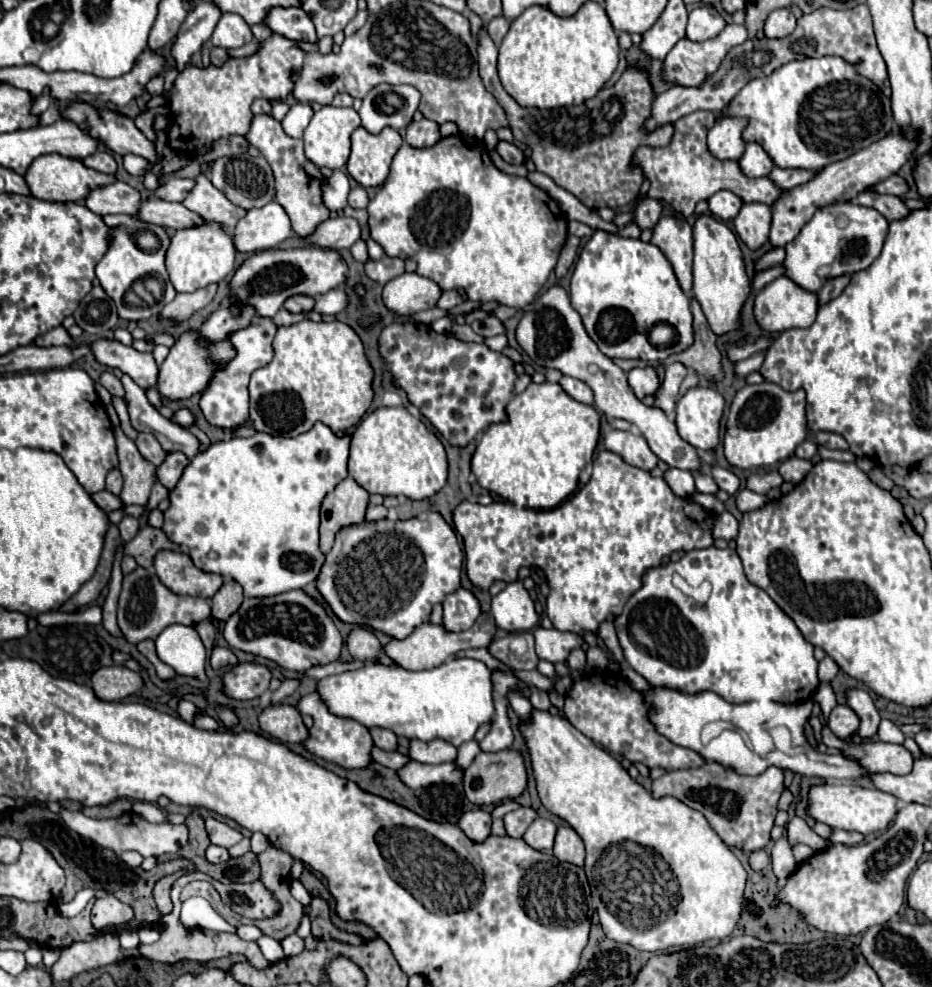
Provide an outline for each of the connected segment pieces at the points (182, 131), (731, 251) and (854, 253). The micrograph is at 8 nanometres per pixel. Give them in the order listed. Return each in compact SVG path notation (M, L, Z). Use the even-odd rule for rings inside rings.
M272 35L262 43L262 49L244 59L228 59L222 67L210 65L208 69L188 67L174 81L172 93L164 97L154 97L148 103L148 111L136 117L136 127L148 137L156 139L152 131L152 117L164 113L172 117L172 125L168 129L168 145L184 157L192 157L196 149L230 135L244 135L252 121L250 105L254 99L262 97L268 101L284 99L292 93L292 73L298 73L304 59L304 51L296 47L294 41Z
M700 215L694 223L694 287L696 301L700 303L712 331L722 335L738 327L740 309L750 293L742 251L736 235L716 217Z
M832 203L820 207L814 217L802 227L798 237L786 245L786 277L808 291L818 291L828 277L840 277L844 273L856 273L868 269L880 255L888 233L888 221L876 209L856 203ZM826 267L828 277L820 277L818 269Z

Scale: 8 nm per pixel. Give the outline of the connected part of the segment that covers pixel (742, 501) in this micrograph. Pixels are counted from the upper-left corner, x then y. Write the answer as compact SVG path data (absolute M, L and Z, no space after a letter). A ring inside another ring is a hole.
M742 489L738 495L736 495L736 505L742 513L746 511L754 511L754 509L760 509L764 503L768 501L766 495L758 495L758 493L752 493L750 489Z

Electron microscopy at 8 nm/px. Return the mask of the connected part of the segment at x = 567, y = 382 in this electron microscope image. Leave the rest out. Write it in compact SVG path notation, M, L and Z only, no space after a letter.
M566 375L558 383L572 399L576 399L580 403L586 403L586 405L594 405L594 393L586 383L582 383L582 381L574 379L574 377L566 377Z

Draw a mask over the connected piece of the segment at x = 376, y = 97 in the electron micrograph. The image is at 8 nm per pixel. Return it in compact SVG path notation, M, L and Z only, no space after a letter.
M388 85L374 87L362 101L360 119L362 127L378 135L384 127L402 129L412 121L414 111L420 103L420 91L412 85Z

